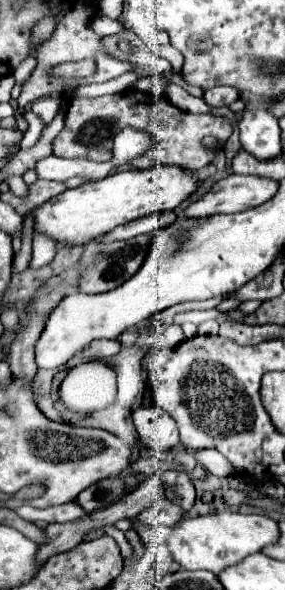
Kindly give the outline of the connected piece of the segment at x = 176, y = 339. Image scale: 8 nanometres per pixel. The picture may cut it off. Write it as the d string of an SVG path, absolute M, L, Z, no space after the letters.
M177 324L167 326L165 332L163 332L163 338L165 338L165 346L177 346L177 344L181 344L181 342L185 340L183 330L181 330L181 326L177 326Z

